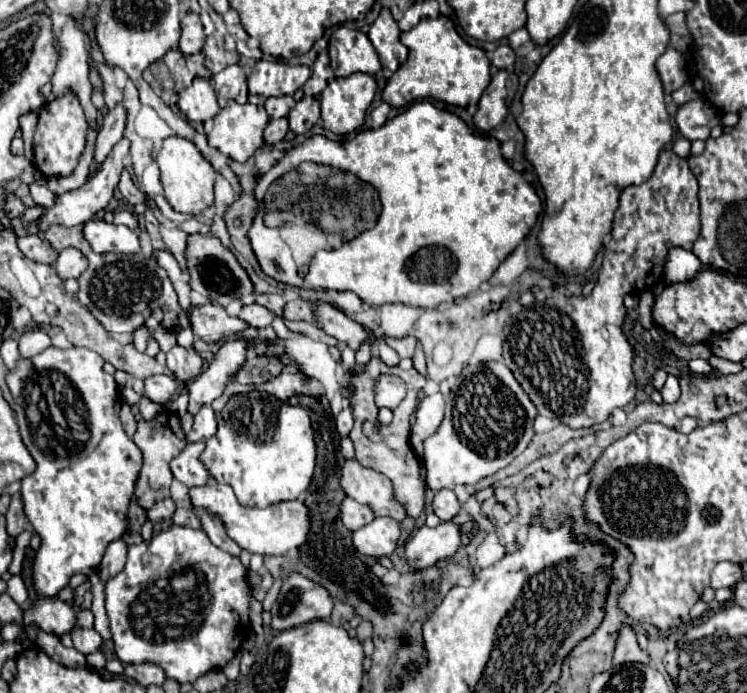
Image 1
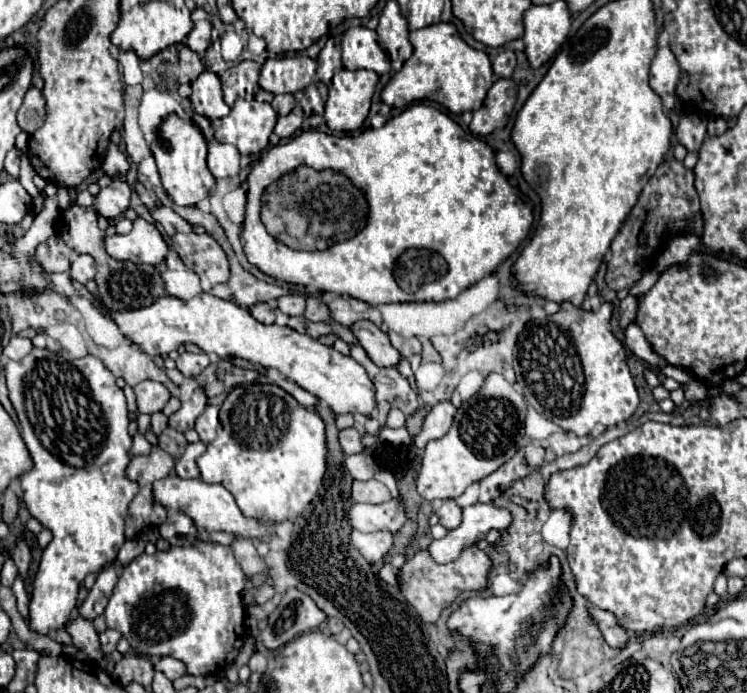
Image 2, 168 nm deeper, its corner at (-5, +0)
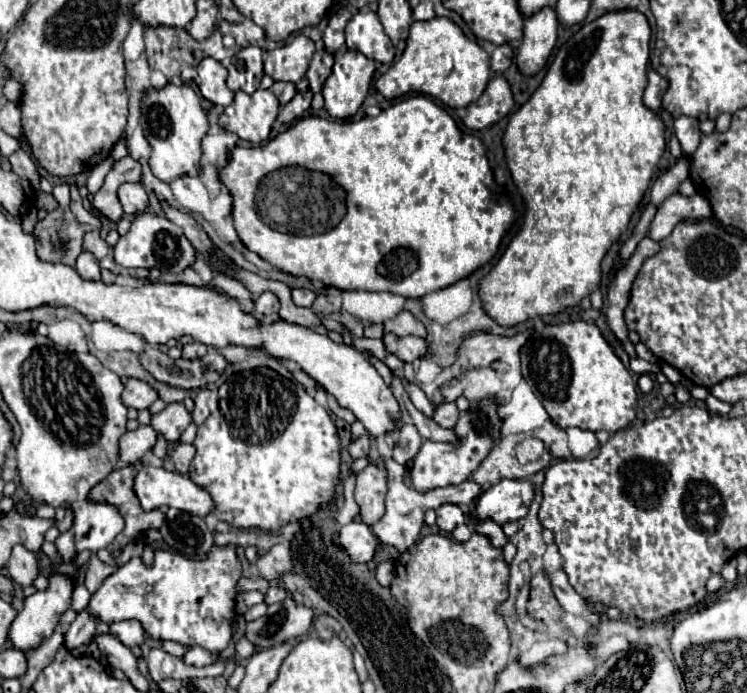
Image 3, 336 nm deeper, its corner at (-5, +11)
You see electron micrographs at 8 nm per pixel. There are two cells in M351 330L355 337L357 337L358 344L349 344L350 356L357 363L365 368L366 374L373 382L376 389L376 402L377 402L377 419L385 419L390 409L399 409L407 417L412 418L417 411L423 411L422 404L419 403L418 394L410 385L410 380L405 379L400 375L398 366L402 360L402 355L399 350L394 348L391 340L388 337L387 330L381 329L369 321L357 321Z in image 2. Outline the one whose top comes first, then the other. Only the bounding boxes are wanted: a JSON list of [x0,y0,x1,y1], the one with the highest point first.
[[351,320,402,369],[349,344,423,419]]

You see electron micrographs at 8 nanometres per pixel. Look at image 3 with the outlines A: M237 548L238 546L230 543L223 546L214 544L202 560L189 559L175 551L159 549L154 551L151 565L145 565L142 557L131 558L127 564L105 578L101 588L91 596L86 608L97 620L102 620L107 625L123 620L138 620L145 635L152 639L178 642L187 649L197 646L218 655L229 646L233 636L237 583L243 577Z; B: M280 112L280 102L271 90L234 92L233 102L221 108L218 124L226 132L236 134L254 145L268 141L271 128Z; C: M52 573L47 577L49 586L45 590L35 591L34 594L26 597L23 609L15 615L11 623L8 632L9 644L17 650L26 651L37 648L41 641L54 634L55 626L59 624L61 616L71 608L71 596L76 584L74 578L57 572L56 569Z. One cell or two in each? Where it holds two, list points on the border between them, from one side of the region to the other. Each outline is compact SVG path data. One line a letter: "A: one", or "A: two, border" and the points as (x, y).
A: one
B: one
C: one

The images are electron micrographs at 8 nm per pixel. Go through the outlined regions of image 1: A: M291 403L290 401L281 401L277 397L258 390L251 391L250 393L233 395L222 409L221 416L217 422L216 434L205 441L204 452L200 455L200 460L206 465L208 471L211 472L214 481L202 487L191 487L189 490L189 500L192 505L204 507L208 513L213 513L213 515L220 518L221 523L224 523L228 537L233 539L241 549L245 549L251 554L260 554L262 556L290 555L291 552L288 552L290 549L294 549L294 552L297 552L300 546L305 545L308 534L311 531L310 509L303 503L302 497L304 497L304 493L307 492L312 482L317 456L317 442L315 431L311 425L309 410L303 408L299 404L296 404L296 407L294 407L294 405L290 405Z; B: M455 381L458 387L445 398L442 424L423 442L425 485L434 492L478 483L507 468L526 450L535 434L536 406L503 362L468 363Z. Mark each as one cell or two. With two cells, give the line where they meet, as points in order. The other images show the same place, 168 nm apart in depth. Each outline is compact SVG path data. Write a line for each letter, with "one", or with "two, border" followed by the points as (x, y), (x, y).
A: two, border (214, 481), (226, 483), (235, 497), (248, 506), (264, 507), (279, 500), (301, 499)
B: one

